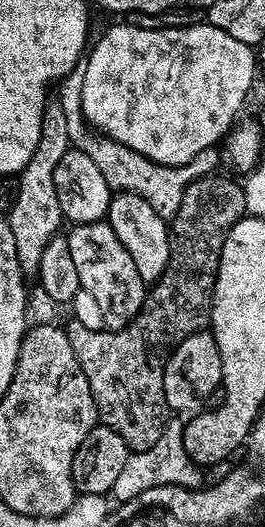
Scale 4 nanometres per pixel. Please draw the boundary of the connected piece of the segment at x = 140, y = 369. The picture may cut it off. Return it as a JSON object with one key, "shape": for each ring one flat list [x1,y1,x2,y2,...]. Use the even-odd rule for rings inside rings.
{"shape":[[220,174,203,176,192,182,185,190,181,206,176,210,169,224,171,234,171,257,161,278,150,285,143,308,126,321,124,328,116,332,87,329,79,320,72,319,66,325,67,337,79,358,87,381,99,407,100,421,112,428,127,443,131,452,143,452,163,434,169,421,169,409,163,385,165,357,175,345,189,334,204,329,211,322,211,300,215,297,215,279,219,273,219,259,225,238,231,227,244,219,247,203,242,183,237,179,226,180]]}

